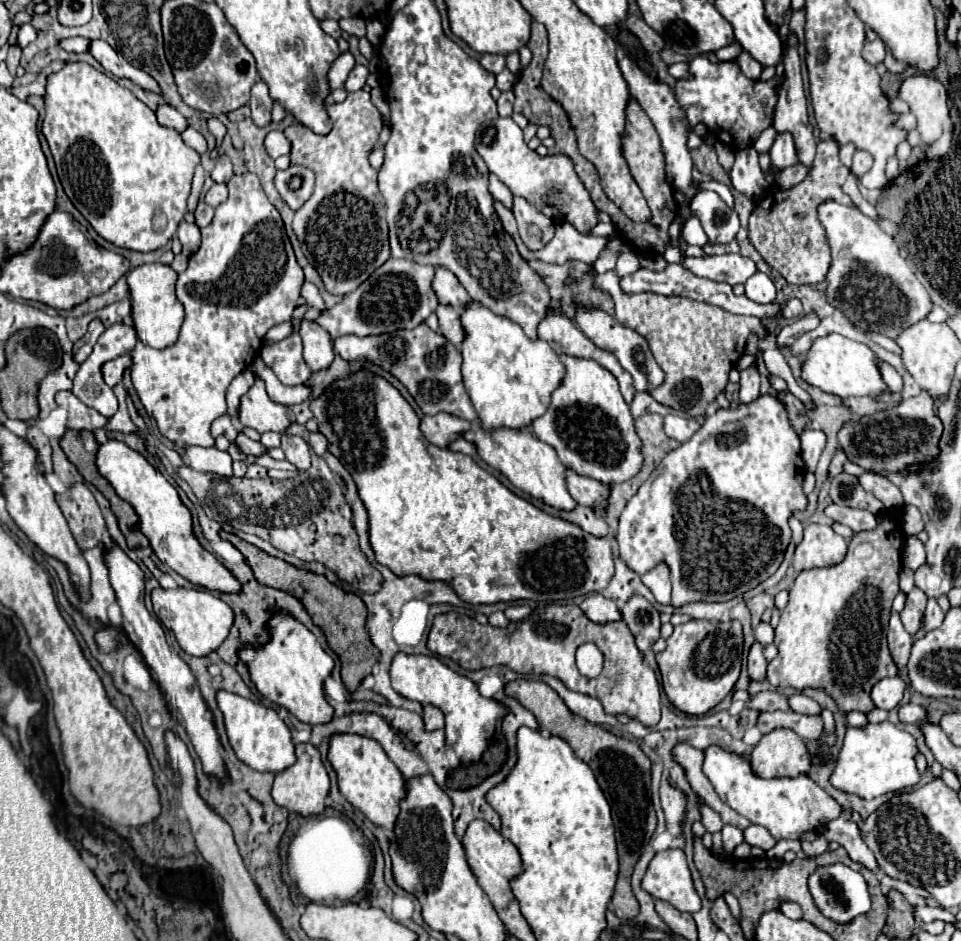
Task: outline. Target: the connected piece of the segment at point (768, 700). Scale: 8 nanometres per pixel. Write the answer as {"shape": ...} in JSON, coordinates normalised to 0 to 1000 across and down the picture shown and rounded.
{"shape":[[[791,734],[787,739],[780,739],[780,743],[776,745],[776,751],[793,756],[793,758],[795,756],[807,756],[807,753],[822,756],[822,751],[818,747],[818,741],[810,734]]]}

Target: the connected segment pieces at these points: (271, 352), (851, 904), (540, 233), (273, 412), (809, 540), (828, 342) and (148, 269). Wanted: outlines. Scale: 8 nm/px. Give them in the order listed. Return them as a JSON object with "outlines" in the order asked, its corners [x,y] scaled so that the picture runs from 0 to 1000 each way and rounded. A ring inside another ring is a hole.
{"outlines":[[[[310,354],[289,365],[275,367],[271,379],[296,409],[316,409],[325,401],[323,390],[314,382],[314,360]]],[[[868,917],[868,919],[862,919],[862,921],[851,921],[843,930],[841,943],[843,943],[845,953],[849,955],[849,962],[853,964],[855,972],[860,972],[862,977],[866,977],[870,981],[883,981],[889,974],[902,970],[906,965],[906,955],[901,936],[897,934],[895,928],[887,926],[884,921],[880,921],[876,917]],[[862,951],[872,951],[872,953],[870,953],[868,960],[862,962]]],[[[535,209],[533,226],[539,237],[541,254],[549,265],[564,265],[576,252],[576,235],[558,224],[545,209]]],[[[266,401],[260,416],[252,420],[248,433],[248,447],[252,454],[262,454],[268,460],[277,460],[277,458],[291,460],[302,452],[302,445],[298,443],[298,433],[285,428],[279,422],[271,401]]],[[[843,556],[837,560],[837,571],[828,579],[824,600],[828,607],[870,600],[878,594],[880,579],[880,573],[870,569],[864,558]]],[[[864,354],[860,358],[851,358],[845,362],[843,371],[835,379],[835,403],[841,409],[847,409],[860,418],[882,422],[882,420],[905,420],[914,422],[922,416],[920,405],[916,403],[912,390],[912,377],[897,365],[884,362],[876,356]]],[[[156,279],[156,282],[146,282],[131,292],[131,301],[135,307],[135,320],[137,320],[137,339],[139,339],[139,350],[144,354],[144,360],[160,371],[171,371],[183,365],[187,345],[191,341],[191,326],[185,322],[181,313],[181,303],[183,303],[183,288],[175,282],[169,279]]]]}

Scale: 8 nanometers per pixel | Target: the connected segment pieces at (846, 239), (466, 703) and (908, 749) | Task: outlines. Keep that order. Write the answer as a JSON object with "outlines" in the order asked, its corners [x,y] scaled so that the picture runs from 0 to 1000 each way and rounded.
{"outlines":[[[[860,211],[851,218],[851,235],[860,243],[860,254],[866,267],[866,279],[860,292],[860,320],[884,339],[897,352],[918,354],[932,360],[941,350],[949,348],[966,335],[970,320],[937,273],[930,254],[918,241],[901,231],[895,222]]],[[[412,694],[406,709],[408,732],[422,743],[437,745],[439,749],[447,747],[460,753],[464,762],[464,785],[472,790],[472,798],[479,804],[481,813],[489,813],[499,807],[504,796],[510,790],[510,783],[518,770],[518,764],[524,762],[524,751],[514,743],[506,743],[497,736],[495,726],[487,719],[466,711],[452,696],[422,696]]],[[[903,768],[897,775],[882,773],[876,798],[864,824],[866,836],[878,843],[889,843],[897,849],[909,849],[924,841],[937,841],[951,836],[957,830],[957,821],[951,811],[953,787],[947,779],[934,775],[930,768]]]]}

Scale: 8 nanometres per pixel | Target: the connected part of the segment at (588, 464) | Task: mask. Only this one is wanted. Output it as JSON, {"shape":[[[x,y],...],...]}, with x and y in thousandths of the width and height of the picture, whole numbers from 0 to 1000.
{"shape":[[[585,377],[583,386],[589,390],[589,399],[583,405],[583,411],[574,418],[574,426],[572,426],[568,439],[554,447],[554,452],[552,452],[554,458],[560,462],[562,469],[576,475],[576,479],[581,481],[583,490],[589,496],[597,498],[604,505],[610,505],[614,509],[622,509],[631,515],[660,507],[668,494],[666,467],[660,458],[660,445],[656,439],[656,433],[649,426],[649,422],[645,420],[643,403],[631,390],[626,390],[624,386],[620,386],[616,382]]]}

